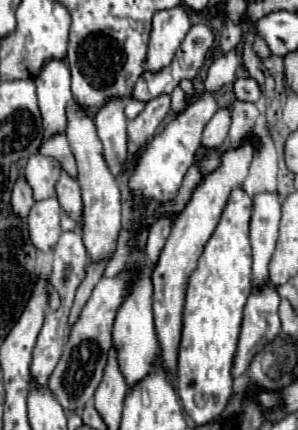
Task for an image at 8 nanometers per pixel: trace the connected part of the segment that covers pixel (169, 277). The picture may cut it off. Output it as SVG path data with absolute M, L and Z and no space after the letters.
M242 143L242 147L222 153L222 167L218 171L214 171L214 175L208 175L206 179L202 179L202 183L196 187L196 191L192 193L184 211L176 217L172 233L170 233L154 269L152 269L154 327L156 327L156 337L158 337L158 343L160 343L162 367L166 369L166 373L170 377L174 377L174 369L176 369L188 277L196 269L198 257L202 255L204 245L208 243L210 235L214 233L214 229L218 225L218 219L220 219L220 215L226 207L230 191L234 187L242 187L242 181L248 175L248 167L250 167L252 157L254 157L254 145L252 143Z

